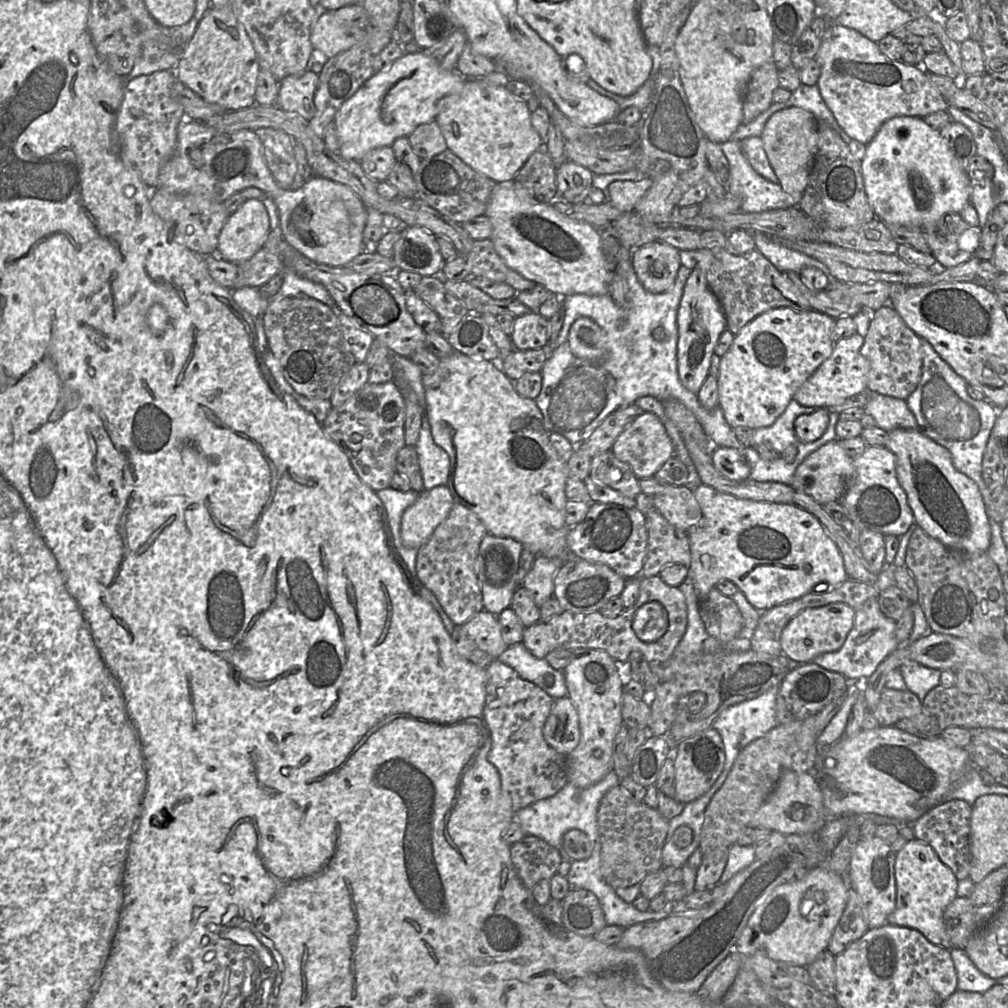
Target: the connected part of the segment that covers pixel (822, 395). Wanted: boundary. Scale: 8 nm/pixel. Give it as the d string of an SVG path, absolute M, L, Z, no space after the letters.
M856 332L834 343L832 354L797 389L793 400L800 405L828 408L867 390L868 361L861 354L864 338Z

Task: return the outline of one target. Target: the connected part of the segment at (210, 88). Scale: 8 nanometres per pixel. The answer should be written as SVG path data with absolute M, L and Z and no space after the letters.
M211 7L200 20L173 74L206 102L216 104L225 111L239 111L255 105L259 71L258 56L244 26L233 13Z

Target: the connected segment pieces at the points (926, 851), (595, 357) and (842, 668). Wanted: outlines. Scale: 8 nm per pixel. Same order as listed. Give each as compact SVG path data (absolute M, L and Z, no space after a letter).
M917 839L905 843L895 856L896 906L888 923L918 930L935 945L946 947L948 935L943 913L957 897L958 879L938 857L933 848Z
M580 317L571 326L567 341L571 352L583 359L598 362L606 355L606 335L591 318Z
M870 598L856 610L854 626L842 647L835 652L821 654L811 662L826 670L842 674L850 682L863 681L900 646L895 636L896 623L881 612L878 598Z

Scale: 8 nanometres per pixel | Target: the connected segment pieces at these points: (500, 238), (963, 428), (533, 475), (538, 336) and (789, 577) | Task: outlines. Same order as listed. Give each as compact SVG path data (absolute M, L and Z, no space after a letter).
M496 183L485 213L493 226L491 240L505 264L524 278L545 287L551 294L566 297L573 294L606 295L611 272L603 253L596 228L586 222L571 219L557 211L552 203L529 203L520 198L511 183Z
M921 339L921 350L922 375L916 389L906 399L907 406L916 419L918 430L945 447L951 454L955 469L977 484L989 518L992 518L992 492L982 477L982 461L998 413L989 401L976 400L968 395L966 381L938 355L925 339Z
M457 351L440 358L437 370L433 374L423 375L422 382L426 399L426 415L430 423L433 440L449 455L450 469L447 487L453 496L454 503L459 503L474 512L489 534L512 538L536 555L564 561L564 557L570 555L567 548L567 534L570 527L566 525L565 521L565 506L568 501L565 495L565 485L569 478L568 463L561 460L552 446L548 432L543 425L542 413L535 400L521 396L515 389L514 381L503 372L497 362L471 358Z
M537 310L516 317L510 340L517 350L545 348L549 342L549 320Z
M703 483L699 484L694 490L691 491L699 504L702 517L706 519L706 526L697 527L697 525L692 525L687 530L691 551L690 576L692 576L695 592L699 601L705 598L710 590L716 587L720 581L729 580L734 583L737 589L744 594L752 607L760 612L763 612L775 606L799 599L810 593L817 593L818 591L827 592L828 590L839 586L848 579L844 568L843 558L837 545L828 536L826 530L819 520L808 511L792 503L770 503L739 499L732 495L718 492L712 487Z

